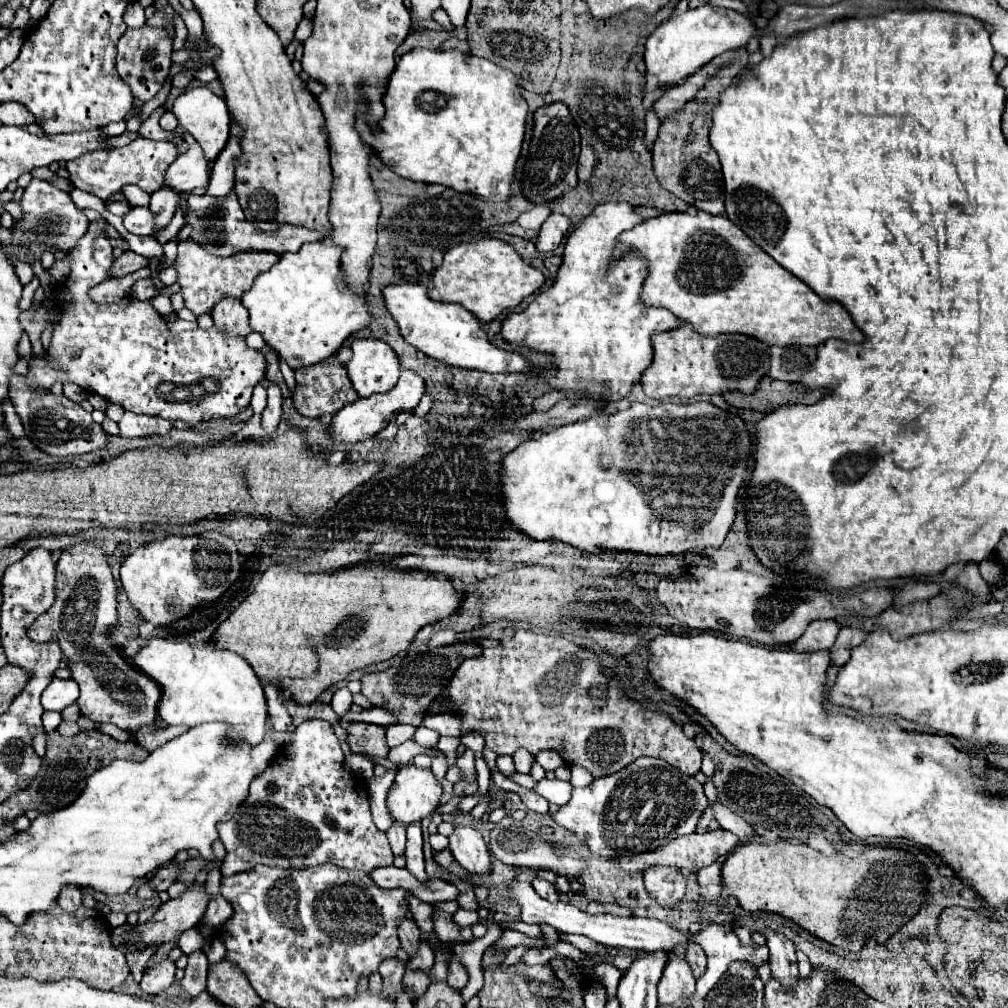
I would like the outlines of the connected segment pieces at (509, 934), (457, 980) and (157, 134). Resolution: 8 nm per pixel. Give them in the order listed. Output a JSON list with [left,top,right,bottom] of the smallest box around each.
[[496,930,544,952],[448,952,468,990],[140,106,176,142]]

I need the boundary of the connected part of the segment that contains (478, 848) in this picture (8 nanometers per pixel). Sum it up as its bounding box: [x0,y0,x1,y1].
[450,824,490,874]

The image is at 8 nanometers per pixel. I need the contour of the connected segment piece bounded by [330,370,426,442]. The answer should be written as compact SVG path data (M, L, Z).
M402 370L400 380L394 386L394 390L388 390L386 394L372 394L370 398L358 398L358 400L346 404L342 410L338 410L338 414L334 414L334 418L332 418L330 434L338 442L366 440L366 438L378 434L382 428L386 428L388 422L396 414L406 412L406 410L414 410L424 392L426 392L426 384L422 382L422 376L414 374L414 370Z

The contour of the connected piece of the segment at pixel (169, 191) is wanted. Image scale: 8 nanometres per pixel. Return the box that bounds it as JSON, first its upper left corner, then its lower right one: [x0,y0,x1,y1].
[150,186,180,230]

